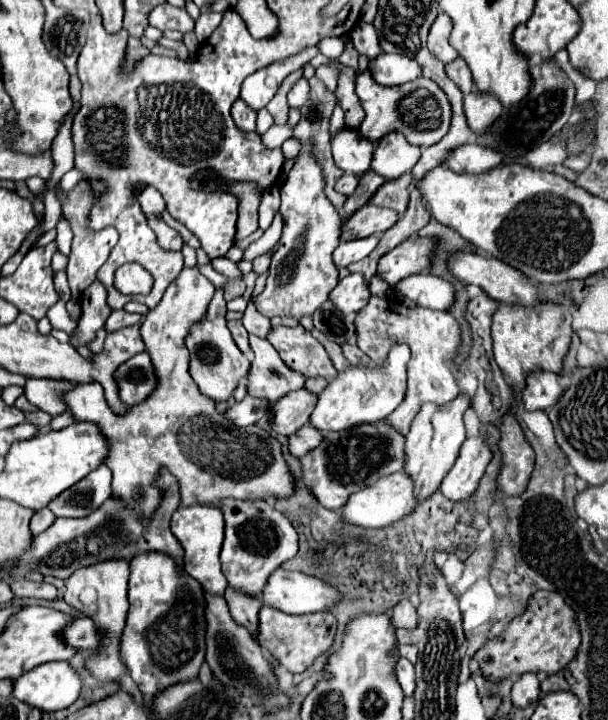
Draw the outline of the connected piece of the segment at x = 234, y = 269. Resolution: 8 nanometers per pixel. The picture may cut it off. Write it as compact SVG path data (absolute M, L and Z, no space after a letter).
M226 257L212 259L212 267L214 267L220 275L224 275L226 279L240 279L240 277L242 277L242 273L240 273L238 265L236 265L236 263L232 263L232 261L230 261L230 259L226 259Z

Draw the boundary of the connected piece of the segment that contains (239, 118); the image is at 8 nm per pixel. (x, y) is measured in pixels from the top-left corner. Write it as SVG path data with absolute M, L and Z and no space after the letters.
M242 99L232 105L232 117L242 131L256 131L256 111L250 109Z

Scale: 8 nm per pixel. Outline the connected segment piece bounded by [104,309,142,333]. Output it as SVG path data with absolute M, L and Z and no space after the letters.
M120 309L120 311L112 311L110 313L110 317L106 319L104 329L108 333L112 333L112 331L118 331L122 327L130 327L134 323L142 323L142 317L140 315L134 315L134 313L126 313L124 309Z

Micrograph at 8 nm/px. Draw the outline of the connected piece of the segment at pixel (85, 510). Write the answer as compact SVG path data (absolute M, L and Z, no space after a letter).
M100 465L82 479L82 483L74 483L74 487L68 487L62 495L58 495L48 509L54 511L56 517L86 517L110 497L110 481L110 469Z

